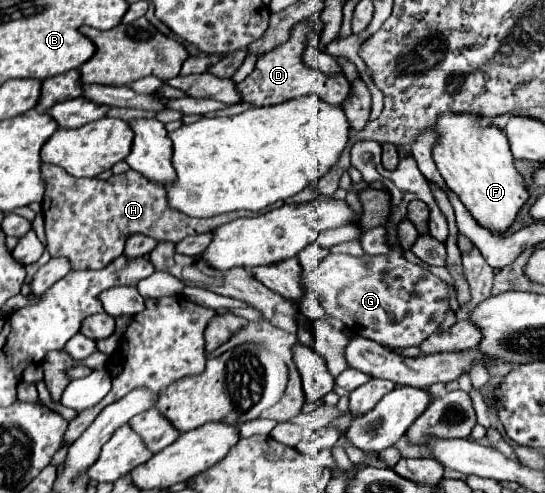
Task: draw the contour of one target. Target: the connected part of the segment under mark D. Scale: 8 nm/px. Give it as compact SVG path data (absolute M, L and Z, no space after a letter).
M299 20L293 28L291 28L291 36L287 42L275 46L271 52L265 52L259 60L255 70L239 84L239 92L243 92L243 100L251 102L255 106L271 106L271 104L279 104L303 94L317 94L321 100L329 102L329 104L339 104L345 100L345 96L349 94L349 80L345 78L343 72L339 74L325 74L321 70L313 70L309 66L305 66L303 62L303 52L307 46L307 36L311 32L321 34L325 28L323 22L309 22L309 20Z

